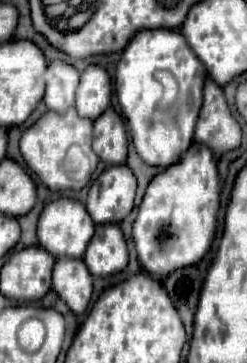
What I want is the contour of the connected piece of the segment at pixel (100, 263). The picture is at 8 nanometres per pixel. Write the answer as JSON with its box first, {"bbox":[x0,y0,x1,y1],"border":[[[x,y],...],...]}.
{"bbox":[84,226,128,276],"border":[[[96,226],[84,262],[94,276],[110,276],[128,264],[128,248],[120,226]]]}

